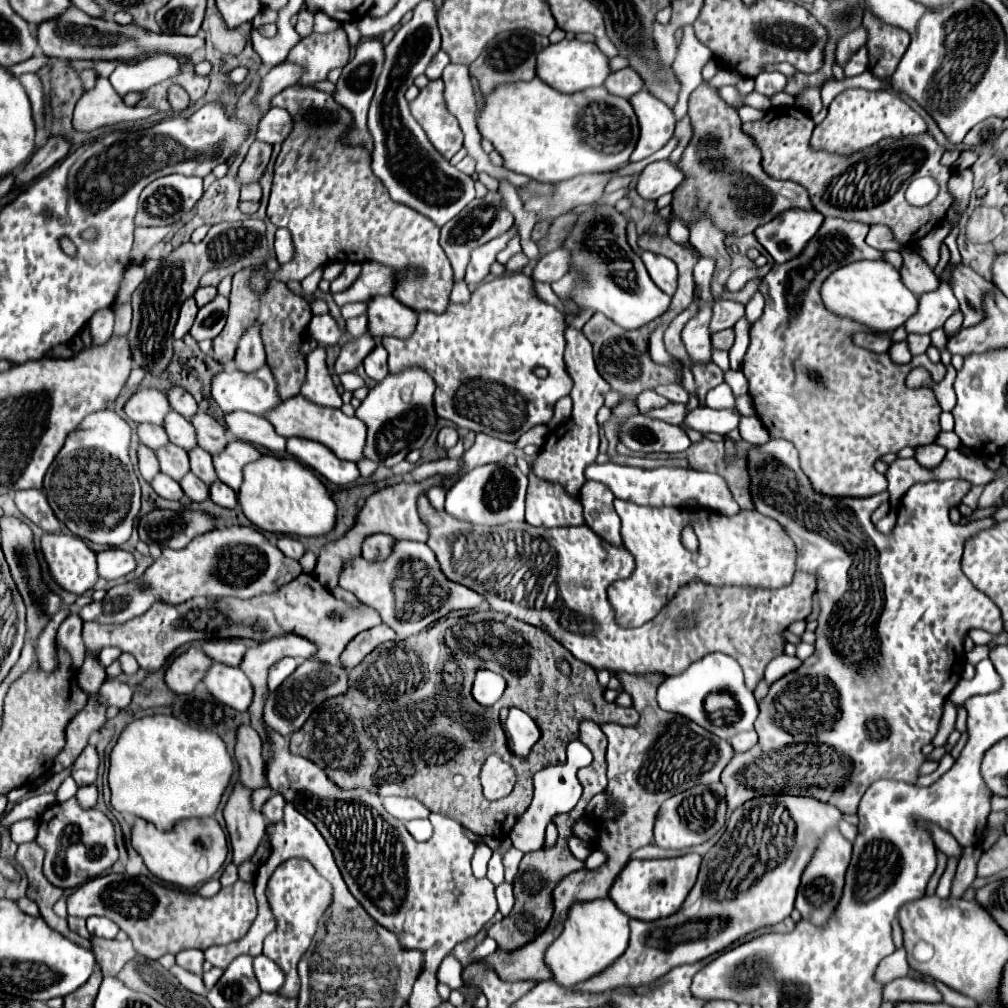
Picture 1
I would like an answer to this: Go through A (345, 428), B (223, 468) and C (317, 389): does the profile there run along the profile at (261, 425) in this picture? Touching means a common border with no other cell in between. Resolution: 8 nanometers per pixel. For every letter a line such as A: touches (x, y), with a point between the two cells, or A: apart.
A: touches (275, 429)
B: touches (245, 441)
C: apart

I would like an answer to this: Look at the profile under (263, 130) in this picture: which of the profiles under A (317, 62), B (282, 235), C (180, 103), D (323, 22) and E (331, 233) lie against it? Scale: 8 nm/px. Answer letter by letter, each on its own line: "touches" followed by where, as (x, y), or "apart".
A: apart
B: apart
C: apart
D: apart
E: touches (291, 117)

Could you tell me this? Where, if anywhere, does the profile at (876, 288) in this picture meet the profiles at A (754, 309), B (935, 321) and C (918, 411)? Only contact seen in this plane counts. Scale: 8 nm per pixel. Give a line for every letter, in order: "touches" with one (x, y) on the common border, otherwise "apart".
A: apart
B: touches (914, 313)
C: touches (827, 277)

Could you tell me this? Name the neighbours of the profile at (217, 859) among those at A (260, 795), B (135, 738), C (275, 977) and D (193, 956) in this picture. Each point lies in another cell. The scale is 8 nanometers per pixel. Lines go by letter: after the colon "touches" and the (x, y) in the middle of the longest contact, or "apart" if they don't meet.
A: apart
B: touches (171, 826)
C: apart
D: apart

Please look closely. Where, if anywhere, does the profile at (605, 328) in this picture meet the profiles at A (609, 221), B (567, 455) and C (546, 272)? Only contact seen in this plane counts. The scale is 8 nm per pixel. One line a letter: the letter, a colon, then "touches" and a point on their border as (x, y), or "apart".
A: touches (617, 324)
B: touches (594, 359)
C: apart

